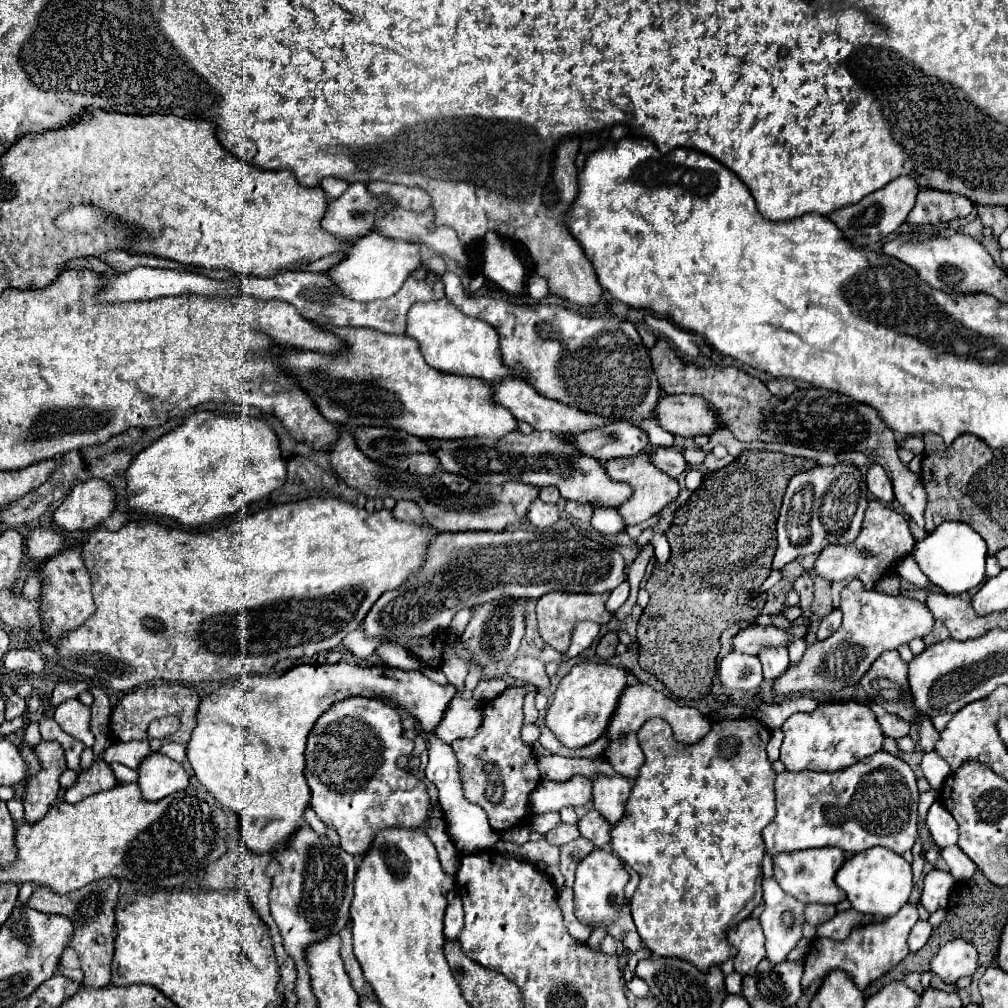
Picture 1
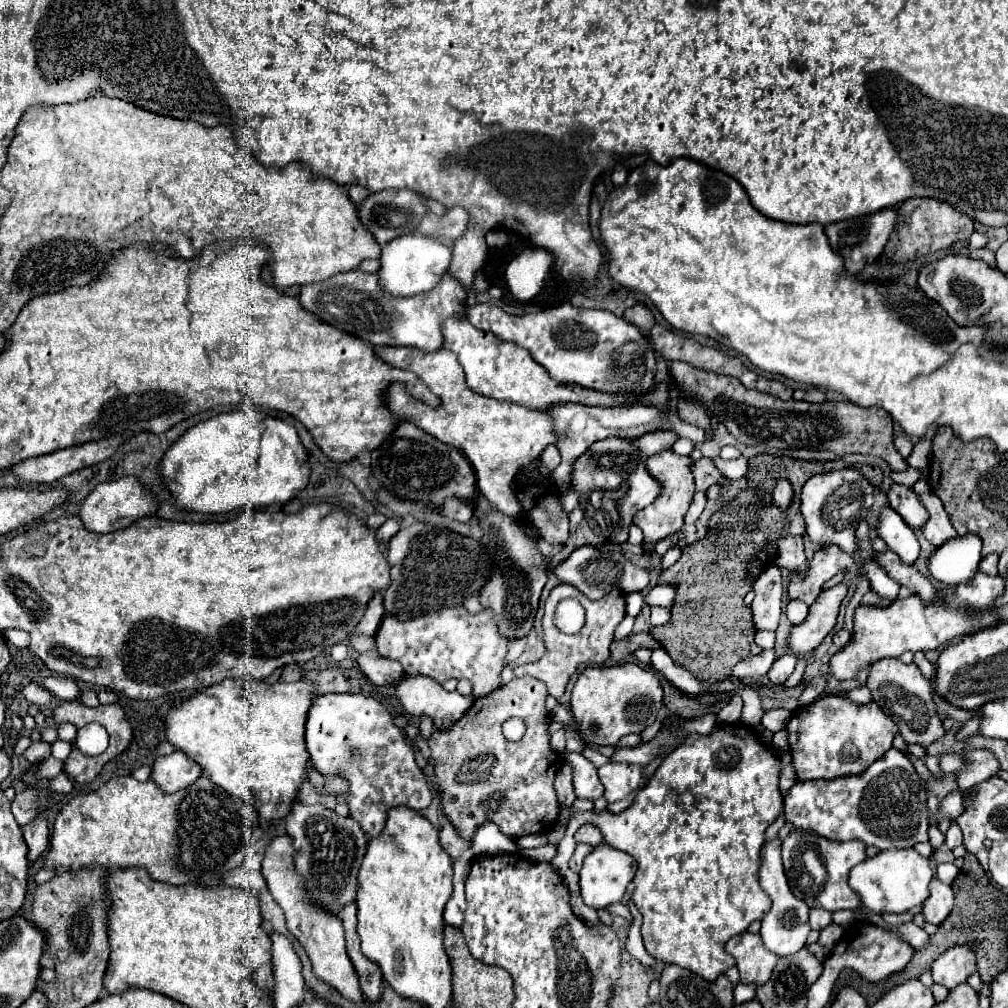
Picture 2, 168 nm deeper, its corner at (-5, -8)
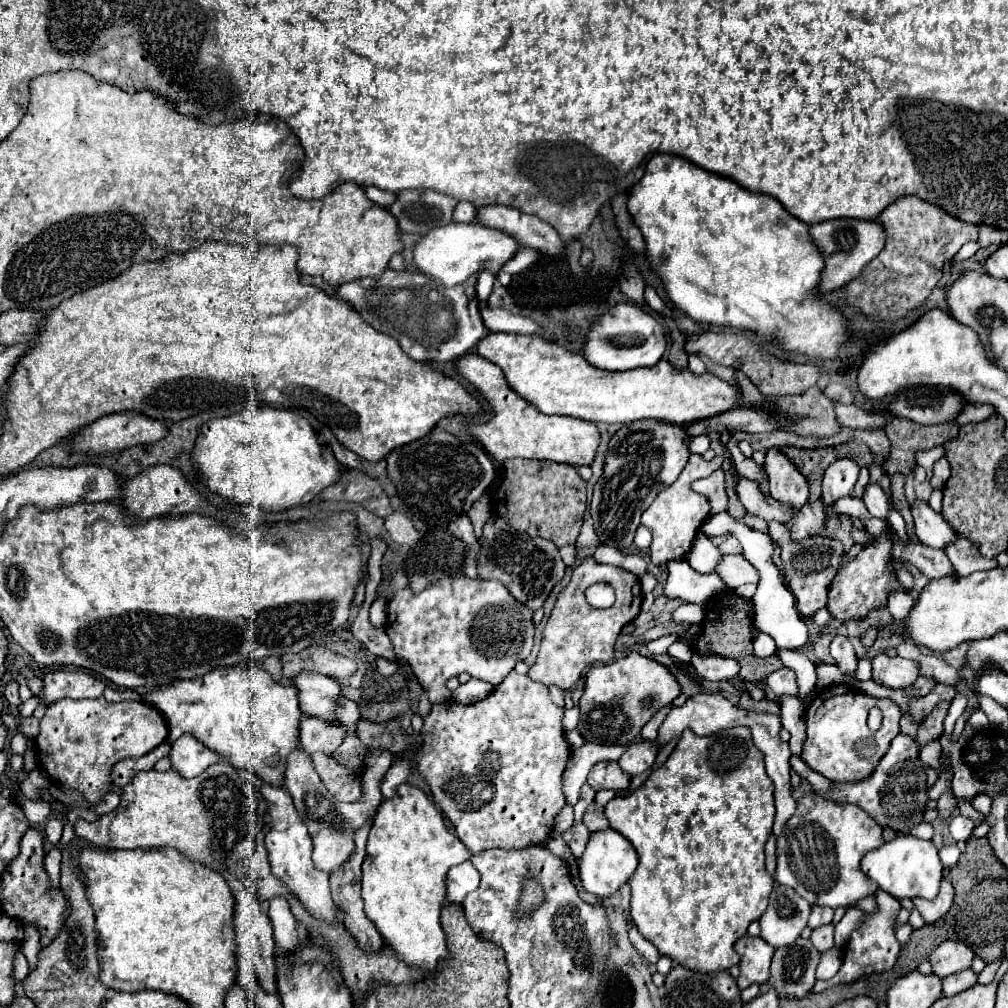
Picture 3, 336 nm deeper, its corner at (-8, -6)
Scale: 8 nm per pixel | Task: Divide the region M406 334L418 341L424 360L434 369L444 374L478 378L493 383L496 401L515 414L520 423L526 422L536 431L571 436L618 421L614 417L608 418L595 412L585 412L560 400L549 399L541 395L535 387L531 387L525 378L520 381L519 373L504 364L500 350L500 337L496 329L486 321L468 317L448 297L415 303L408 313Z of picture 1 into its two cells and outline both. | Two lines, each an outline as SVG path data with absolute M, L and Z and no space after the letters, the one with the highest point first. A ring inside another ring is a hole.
M448 297L415 303L408 313L406 334L418 341L426 363L444 374L478 378L488 383L503 382L519 375L504 364L496 329L486 321L468 317Z
M520 376L515 378L503 379L503 382L493 383L493 393L500 405L507 407L508 410L515 414L519 422L530 424L536 431L557 433L557 435L579 435L585 431L604 427L609 423L617 422L614 417L595 414L595 412L585 412L581 408L572 407L571 404L560 402L560 400L549 399L549 397L541 395L528 384L525 378L520 381Z

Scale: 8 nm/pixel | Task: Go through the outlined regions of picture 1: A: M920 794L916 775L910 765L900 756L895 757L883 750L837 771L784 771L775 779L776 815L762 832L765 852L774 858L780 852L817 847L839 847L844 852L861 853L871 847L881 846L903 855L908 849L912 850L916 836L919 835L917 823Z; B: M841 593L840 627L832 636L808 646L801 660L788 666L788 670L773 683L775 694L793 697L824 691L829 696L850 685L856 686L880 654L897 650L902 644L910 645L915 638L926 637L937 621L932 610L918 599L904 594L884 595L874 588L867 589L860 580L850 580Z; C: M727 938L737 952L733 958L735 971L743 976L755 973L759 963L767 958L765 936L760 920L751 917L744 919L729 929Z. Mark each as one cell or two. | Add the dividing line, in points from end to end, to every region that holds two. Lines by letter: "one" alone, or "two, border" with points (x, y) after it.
A: one
B: one
C: one

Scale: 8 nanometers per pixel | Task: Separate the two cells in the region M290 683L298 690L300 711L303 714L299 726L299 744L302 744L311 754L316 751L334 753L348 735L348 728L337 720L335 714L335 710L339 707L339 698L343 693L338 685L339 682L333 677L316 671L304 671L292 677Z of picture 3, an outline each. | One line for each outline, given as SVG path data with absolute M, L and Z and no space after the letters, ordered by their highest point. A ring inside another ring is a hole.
M304 671L292 677L290 683L298 690L298 701L303 716L316 716L326 721L337 720L335 710L339 707L339 698L343 692L335 678L316 671Z
M302 716L300 721L299 744L311 754L316 751L334 753L347 735L348 728L339 720L326 721L316 716Z

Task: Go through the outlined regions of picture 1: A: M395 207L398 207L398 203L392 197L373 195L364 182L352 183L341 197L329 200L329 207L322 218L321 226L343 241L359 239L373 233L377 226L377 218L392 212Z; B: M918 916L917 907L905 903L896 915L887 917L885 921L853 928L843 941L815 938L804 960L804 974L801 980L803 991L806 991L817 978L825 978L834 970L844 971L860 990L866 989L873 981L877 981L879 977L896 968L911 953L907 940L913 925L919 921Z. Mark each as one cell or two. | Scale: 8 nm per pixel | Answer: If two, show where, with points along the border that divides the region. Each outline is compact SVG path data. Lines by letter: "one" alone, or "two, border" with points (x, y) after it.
A: one
B: one

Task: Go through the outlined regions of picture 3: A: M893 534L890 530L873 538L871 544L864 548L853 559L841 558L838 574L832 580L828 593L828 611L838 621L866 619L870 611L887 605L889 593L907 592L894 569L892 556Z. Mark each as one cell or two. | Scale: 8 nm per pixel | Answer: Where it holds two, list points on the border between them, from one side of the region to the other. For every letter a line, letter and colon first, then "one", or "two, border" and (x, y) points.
A: one

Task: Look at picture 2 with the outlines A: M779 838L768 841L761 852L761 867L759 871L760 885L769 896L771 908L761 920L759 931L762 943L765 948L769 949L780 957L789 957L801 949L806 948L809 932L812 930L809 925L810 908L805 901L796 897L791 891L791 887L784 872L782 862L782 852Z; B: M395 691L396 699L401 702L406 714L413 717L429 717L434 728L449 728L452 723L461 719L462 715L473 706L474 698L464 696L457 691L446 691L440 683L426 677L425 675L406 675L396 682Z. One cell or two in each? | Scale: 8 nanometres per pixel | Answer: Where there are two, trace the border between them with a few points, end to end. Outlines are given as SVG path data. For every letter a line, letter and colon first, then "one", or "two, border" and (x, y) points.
A: one
B: one

